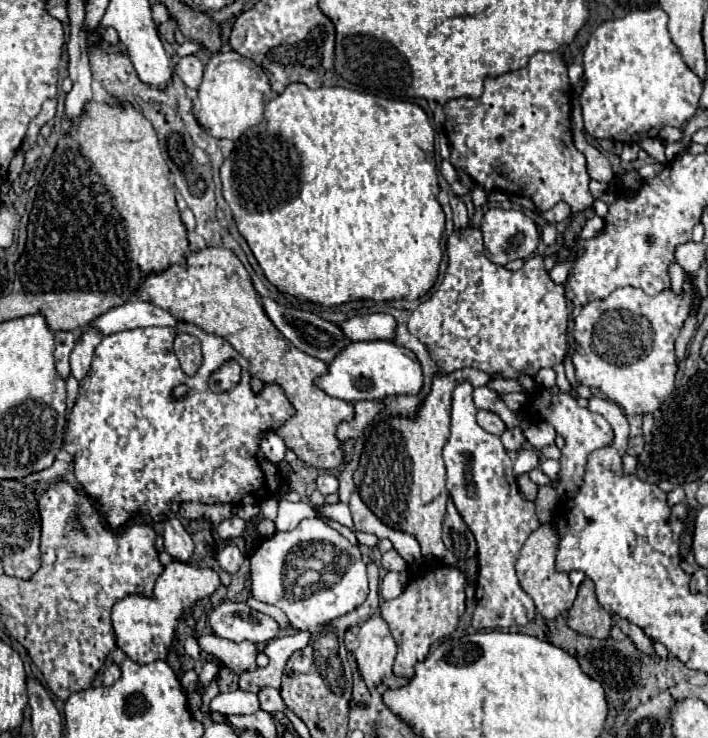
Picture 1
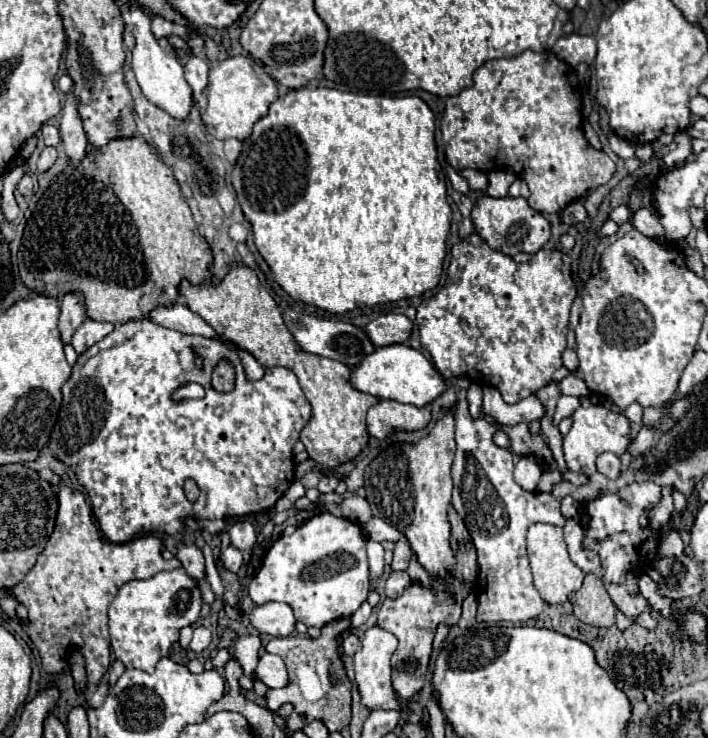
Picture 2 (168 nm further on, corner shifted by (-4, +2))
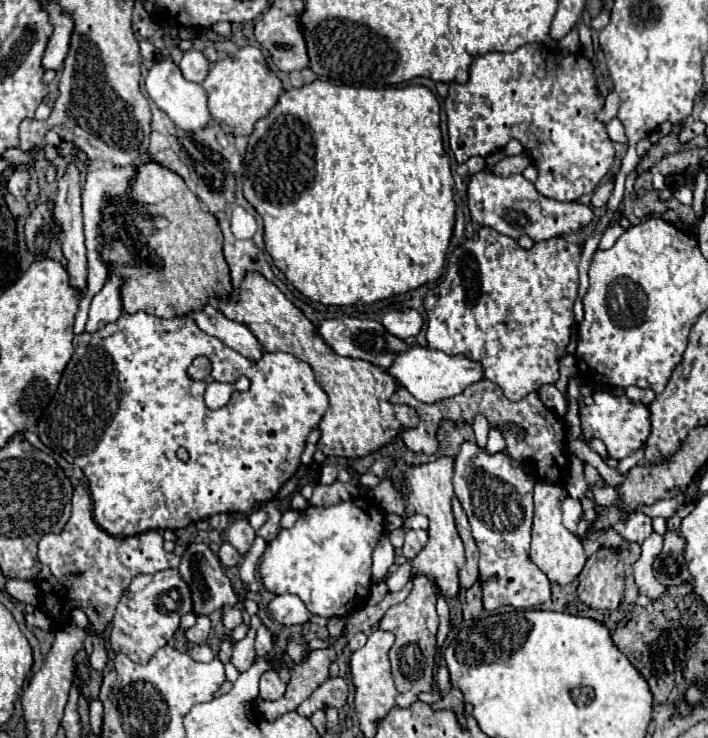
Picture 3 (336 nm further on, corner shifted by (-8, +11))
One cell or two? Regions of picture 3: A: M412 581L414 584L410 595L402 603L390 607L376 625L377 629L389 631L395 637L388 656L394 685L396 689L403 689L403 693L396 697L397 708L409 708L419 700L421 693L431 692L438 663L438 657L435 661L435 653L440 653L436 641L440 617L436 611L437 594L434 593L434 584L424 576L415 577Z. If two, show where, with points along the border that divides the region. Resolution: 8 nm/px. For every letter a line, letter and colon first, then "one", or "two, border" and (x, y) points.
A: one

